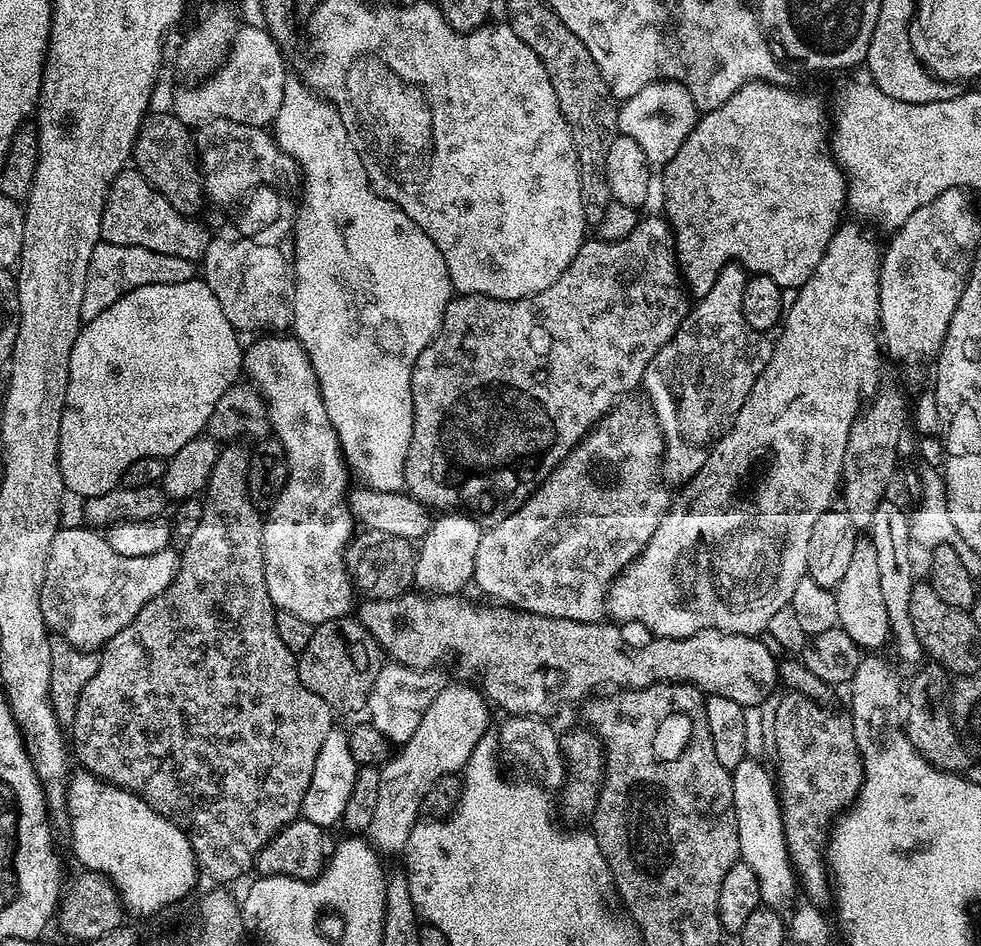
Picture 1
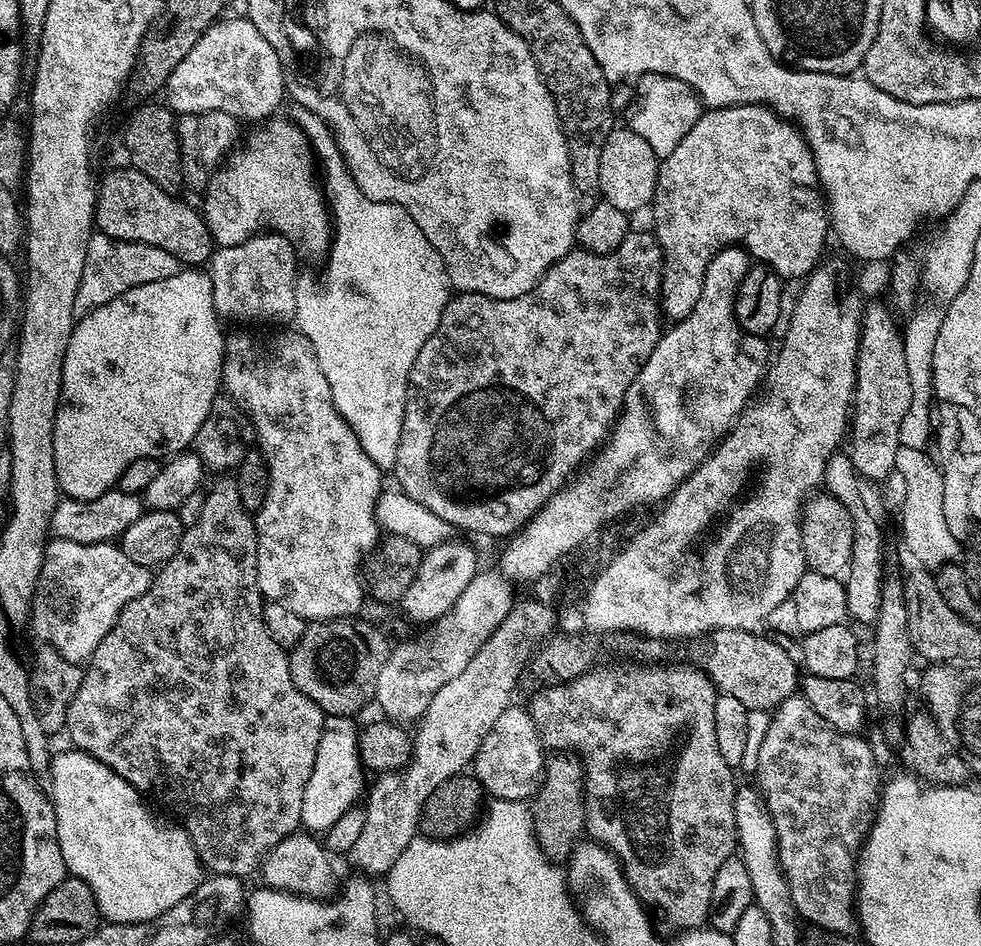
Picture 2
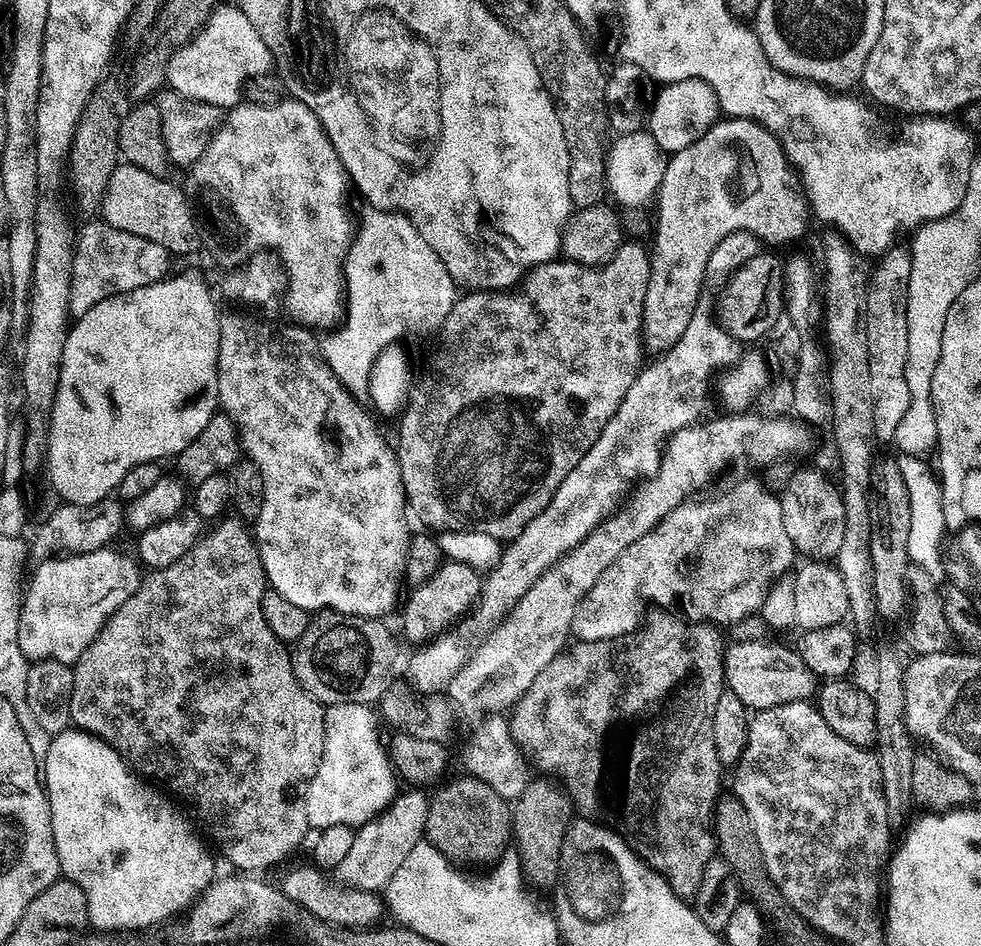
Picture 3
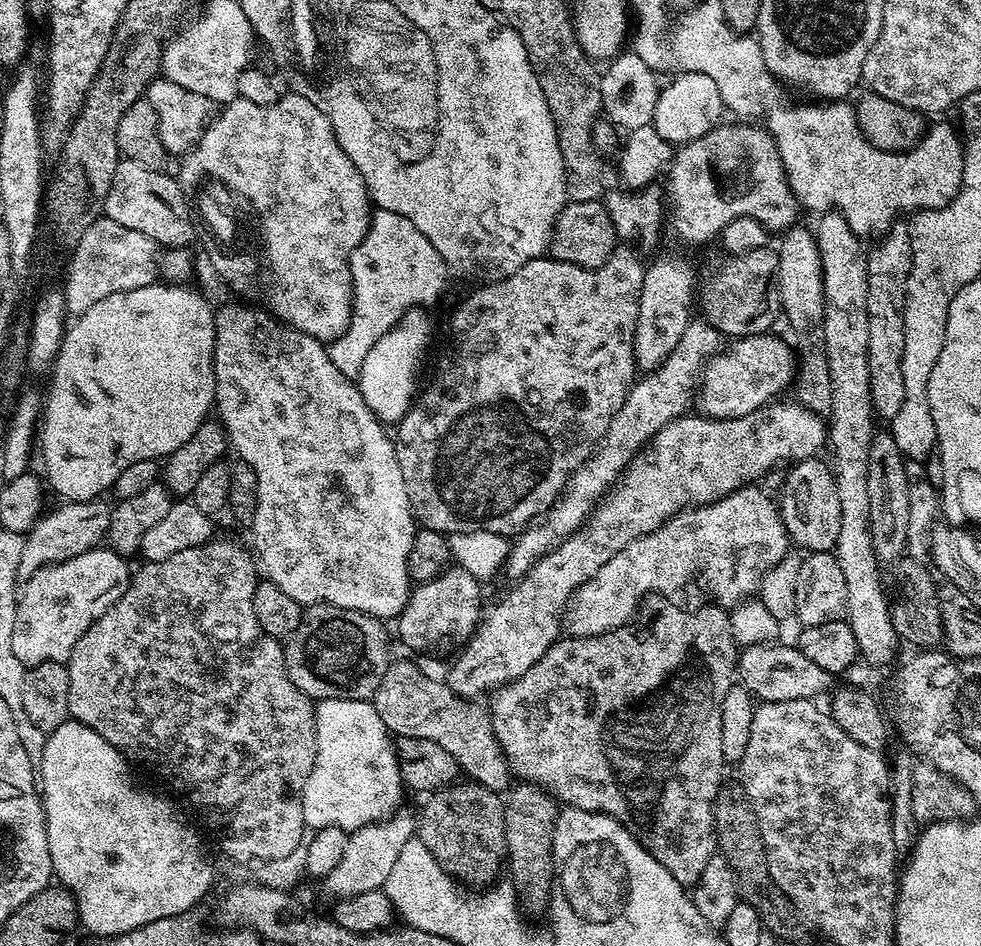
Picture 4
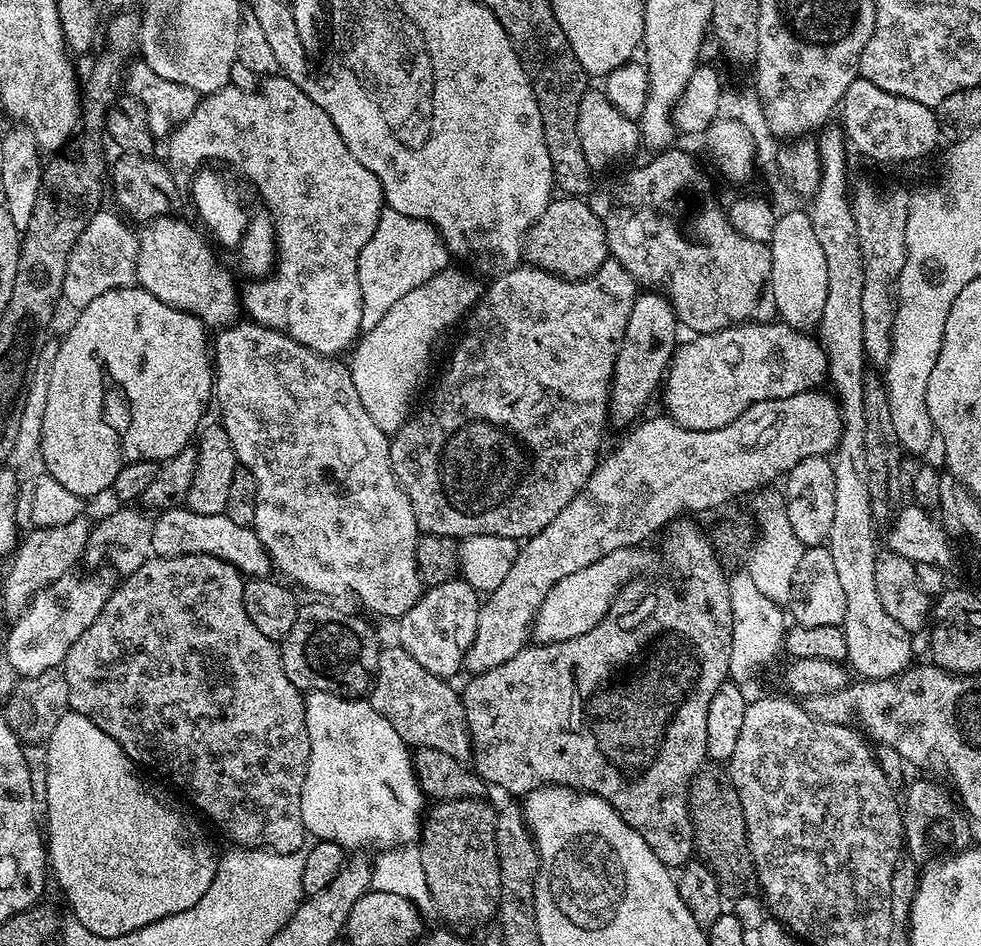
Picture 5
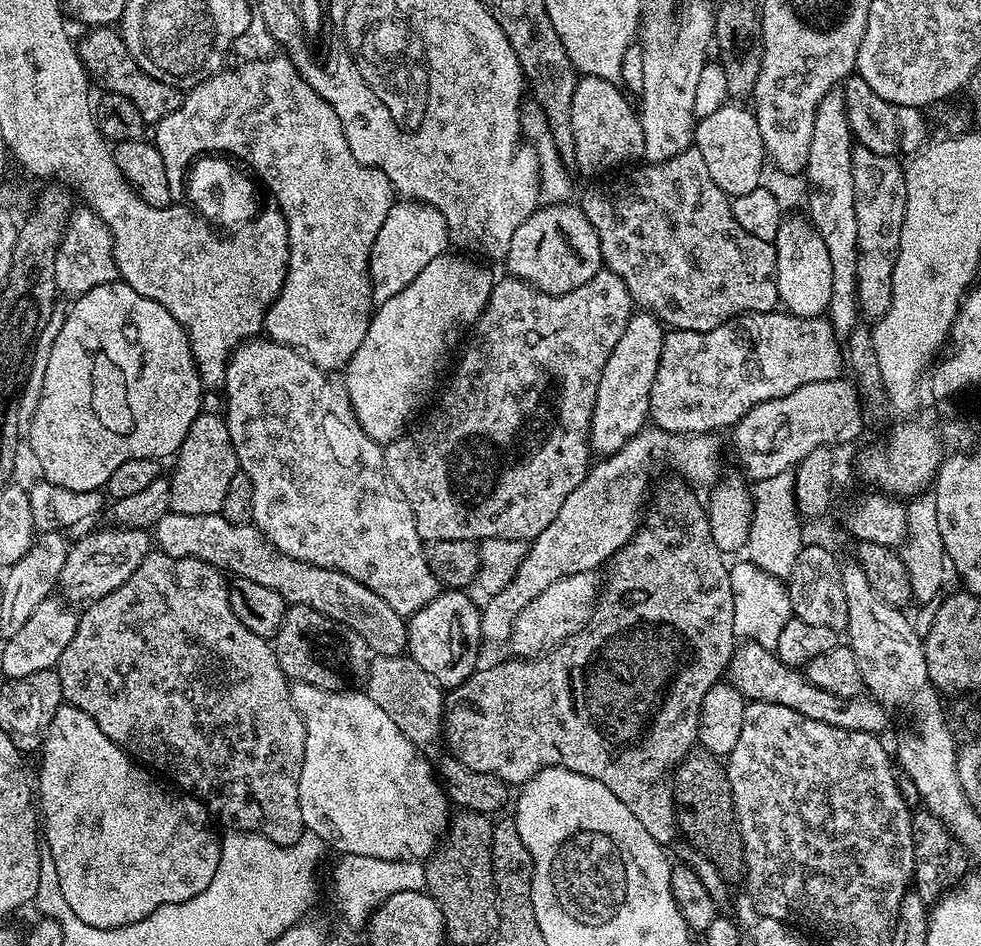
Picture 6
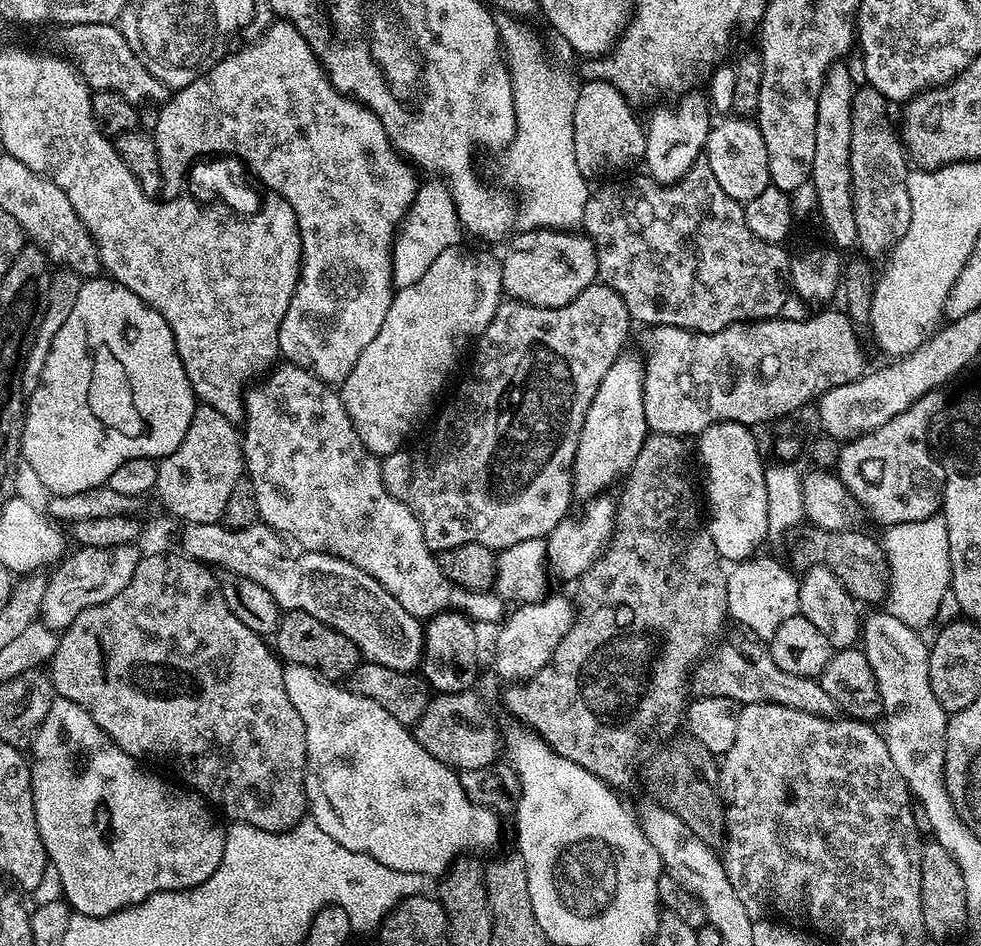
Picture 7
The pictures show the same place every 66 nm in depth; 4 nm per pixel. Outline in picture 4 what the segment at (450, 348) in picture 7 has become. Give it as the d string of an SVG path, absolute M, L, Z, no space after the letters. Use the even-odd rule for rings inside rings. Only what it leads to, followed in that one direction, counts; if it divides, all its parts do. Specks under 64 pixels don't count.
M423 311L406 312L400 323L395 324L382 338L378 338L378 342L374 342L374 346L366 354L366 362L362 362L358 387L364 405L388 426L395 425L408 413L418 392L416 371L420 368L420 359L432 336L432 324L420 312Z

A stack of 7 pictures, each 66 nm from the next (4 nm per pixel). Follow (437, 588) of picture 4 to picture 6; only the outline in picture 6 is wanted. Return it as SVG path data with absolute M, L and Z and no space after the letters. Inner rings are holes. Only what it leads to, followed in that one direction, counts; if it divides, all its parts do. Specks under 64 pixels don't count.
M441 590L432 602L422 606L422 610L418 610L406 620L408 625L407 655L418 666L422 666L422 670L426 670L426 674L430 674L430 678L434 678L445 690L457 688L459 684L466 682L466 678L470 678L470 674L478 667L476 659L480 656L480 644L482 645L481 609L478 604L476 608L475 602L468 595L469 593L464 590Z

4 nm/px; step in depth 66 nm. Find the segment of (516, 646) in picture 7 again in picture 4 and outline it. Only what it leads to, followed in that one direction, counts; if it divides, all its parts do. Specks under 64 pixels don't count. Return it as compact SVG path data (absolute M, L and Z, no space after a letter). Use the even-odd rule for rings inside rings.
M745 486L738 492L732 492L713 504L693 506L672 516L661 528L630 542L594 578L590 578L572 594L567 609L562 617L563 627L569 637L601 636L603 632L613 632L615 628L625 627L628 620L636 612L640 599L647 592L676 592L687 580L697 576L700 584L713 596L715 603L724 610L732 610L736 605L745 603L748 596L757 591L760 581L772 569L775 569L780 559L790 549L788 531L780 520L779 507L764 492L759 492L756 486Z

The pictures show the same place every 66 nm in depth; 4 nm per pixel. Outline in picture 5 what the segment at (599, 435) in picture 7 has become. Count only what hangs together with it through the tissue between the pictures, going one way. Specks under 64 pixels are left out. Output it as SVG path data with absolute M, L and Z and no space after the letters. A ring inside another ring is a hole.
M644 290L637 295L634 310L630 310L630 322L626 322L626 334L622 338L622 346L618 350L612 375L612 395L608 402L608 414L613 425L631 425L641 415L639 412L647 406L648 399L655 392L657 395L668 366L676 355L676 328L678 329L676 311L673 310L667 296L656 290Z

